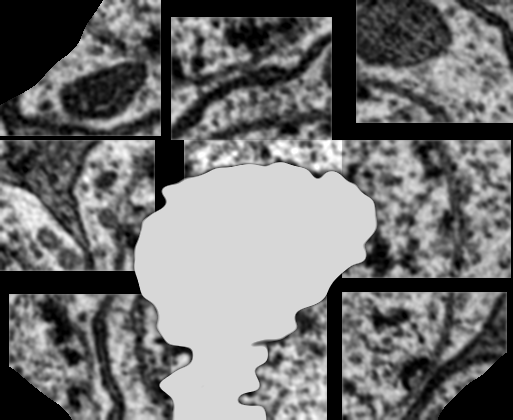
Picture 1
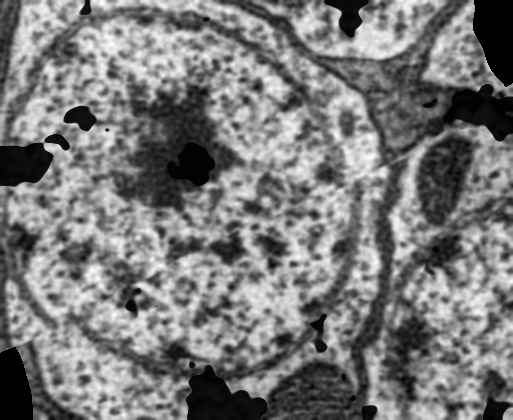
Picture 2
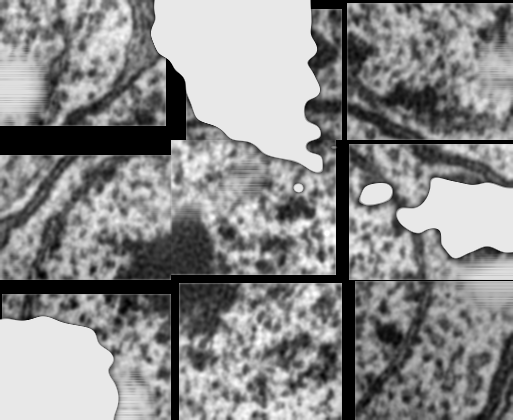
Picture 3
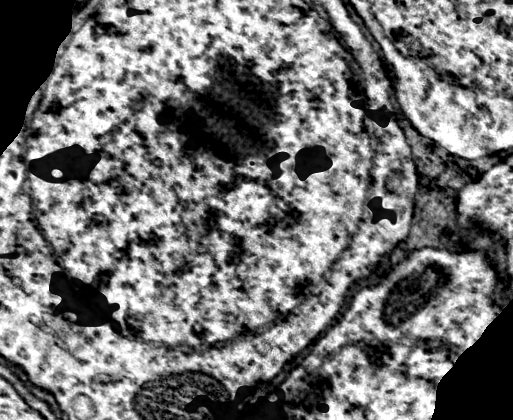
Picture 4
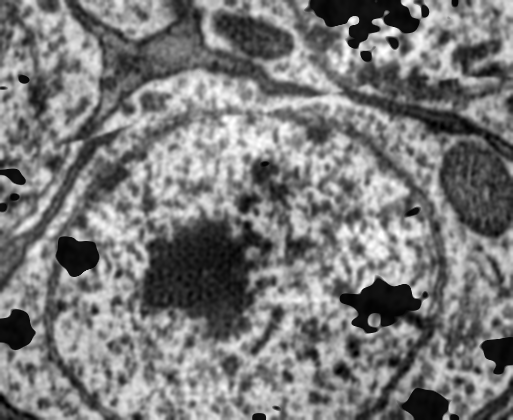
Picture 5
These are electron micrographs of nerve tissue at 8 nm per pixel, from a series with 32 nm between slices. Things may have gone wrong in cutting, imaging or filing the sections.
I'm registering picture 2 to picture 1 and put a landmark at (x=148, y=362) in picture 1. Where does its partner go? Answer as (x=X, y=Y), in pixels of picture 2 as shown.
(x=220, y=36)

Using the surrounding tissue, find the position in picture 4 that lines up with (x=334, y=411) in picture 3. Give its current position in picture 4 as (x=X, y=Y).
(x=46, y=211)

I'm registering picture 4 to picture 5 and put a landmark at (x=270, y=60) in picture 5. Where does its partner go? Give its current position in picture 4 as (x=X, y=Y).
(x=380, y=303)

